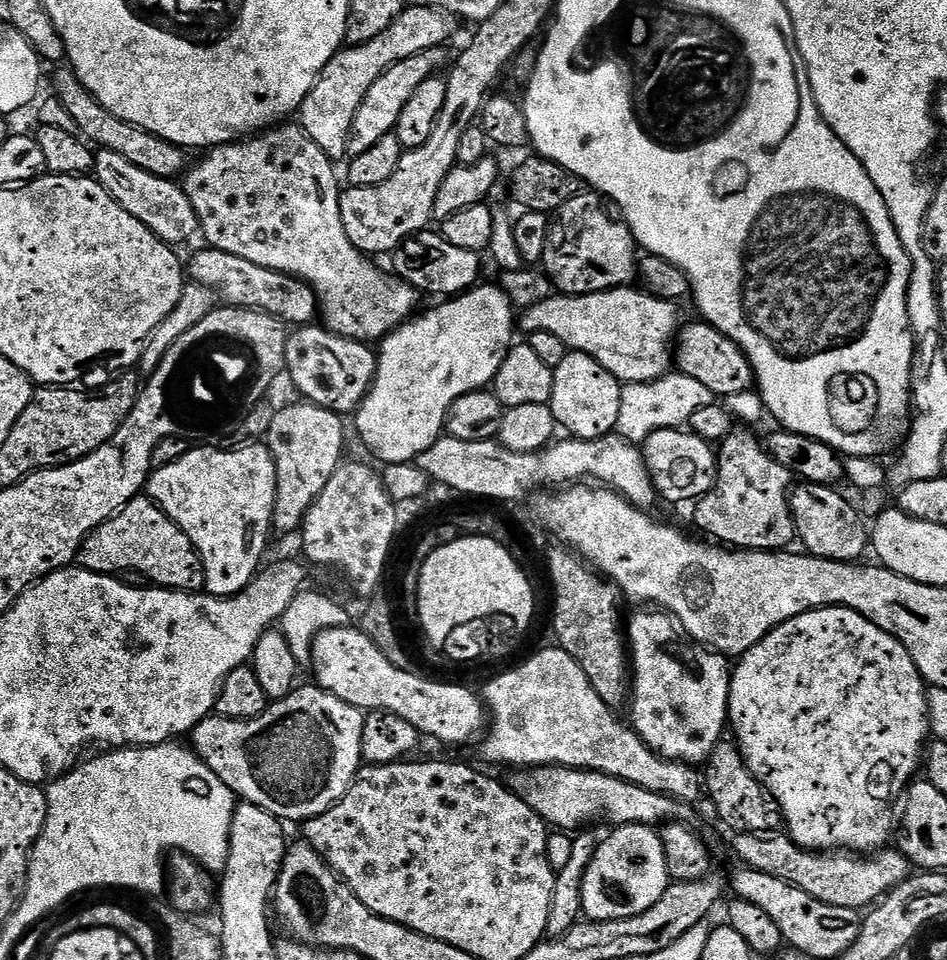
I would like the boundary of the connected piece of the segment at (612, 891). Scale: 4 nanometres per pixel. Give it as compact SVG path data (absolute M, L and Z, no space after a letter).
M621 824L596 845L596 853L582 878L583 915L588 920L617 920L642 914L662 898L670 877L660 833L646 824Z

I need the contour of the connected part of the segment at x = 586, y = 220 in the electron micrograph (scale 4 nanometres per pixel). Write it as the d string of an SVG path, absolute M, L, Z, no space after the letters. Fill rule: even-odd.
M585 190L578 196L571 196L551 217L548 225L546 254L542 261L543 271L552 281L555 291L565 296L585 296L605 292L611 288L631 285L638 276L638 245L627 224L619 219L611 220L603 208L601 197L595 191Z

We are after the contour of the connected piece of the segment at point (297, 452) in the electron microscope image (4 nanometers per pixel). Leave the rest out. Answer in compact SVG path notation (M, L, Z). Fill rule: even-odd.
M299 403L288 404L285 408L283 406L277 407L274 422L270 426L266 441L270 454L276 463L276 502L272 527L277 533L299 533L303 529L306 514L310 510L310 506L314 506L314 498L318 498L318 494L322 494L326 482L330 482L334 470L340 467L345 459L344 424L340 421L343 419L337 413L320 408L317 404Z

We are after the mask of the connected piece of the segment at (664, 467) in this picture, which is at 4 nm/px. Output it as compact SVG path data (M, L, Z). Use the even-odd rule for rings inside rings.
M658 429L645 438L642 451L656 495L661 501L669 500L672 504L680 504L683 500L695 502L714 486L716 452L709 441L698 438L690 430Z

